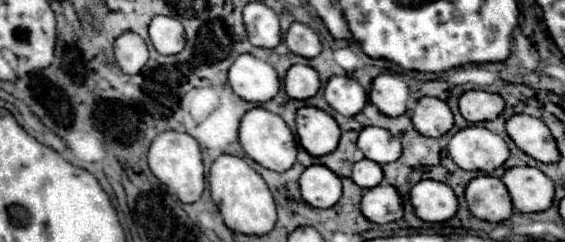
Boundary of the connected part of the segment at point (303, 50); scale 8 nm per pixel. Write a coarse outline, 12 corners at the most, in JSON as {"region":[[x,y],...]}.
{"region":[[291,24],[285,34],[289,50],[315,58],[321,42],[307,24]]}

